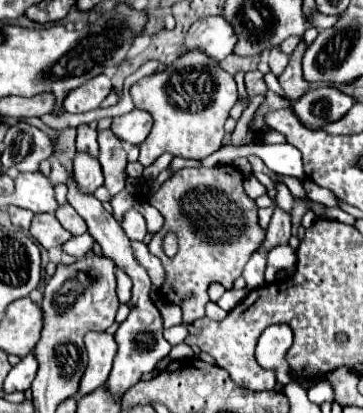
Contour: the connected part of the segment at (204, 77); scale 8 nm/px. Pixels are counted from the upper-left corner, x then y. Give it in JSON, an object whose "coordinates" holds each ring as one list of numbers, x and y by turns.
{"coordinates":[[198,49,180,55,172,67,140,79,130,89,130,95,138,109,144,109,154,117,150,135,139,146,138,161,144,167,151,165,162,153,184,159,204,159,218,151,222,147,228,113,238,101,234,77,224,71,216,59]]}

